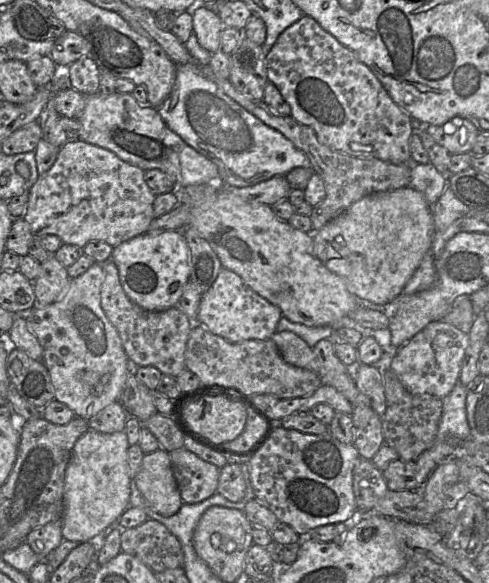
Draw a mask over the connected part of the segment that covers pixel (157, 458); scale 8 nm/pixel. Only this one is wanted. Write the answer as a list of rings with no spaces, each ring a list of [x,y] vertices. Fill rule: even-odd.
[[[163,448],[144,455],[134,481],[148,505],[164,517],[173,516],[184,504],[169,453]]]

